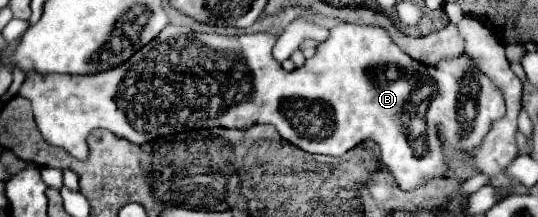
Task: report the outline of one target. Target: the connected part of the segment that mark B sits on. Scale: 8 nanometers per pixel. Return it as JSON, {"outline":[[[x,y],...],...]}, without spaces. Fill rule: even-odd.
{"outline":[[[338,23],[330,29],[326,41],[322,41],[312,59],[306,65],[284,71],[282,65],[270,53],[270,41],[276,41],[272,33],[248,33],[248,35],[210,35],[198,33],[188,27],[166,25],[160,35],[138,49],[134,57],[118,65],[118,69],[106,69],[104,73],[86,75],[40,75],[28,71],[18,95],[28,97],[34,107],[34,119],[42,137],[58,147],[64,147],[72,157],[84,161],[88,157],[86,137],[92,129],[108,129],[118,137],[132,143],[146,143],[154,135],[168,135],[184,131],[186,127],[252,127],[256,123],[272,123],[280,129],[280,135],[308,153],[320,155],[344,155],[366,137],[374,139],[382,147],[382,161],[396,177],[402,189],[414,189],[424,179],[442,177],[450,163],[450,153],[468,153],[480,145],[482,137],[492,127],[494,119],[504,117],[506,105],[500,87],[482,73],[478,61],[466,53],[444,59],[436,65],[424,65],[410,59],[388,35],[386,29],[376,25]],[[388,71],[394,71],[394,79]],[[422,95],[432,95],[424,123],[414,105],[422,105]]]}

